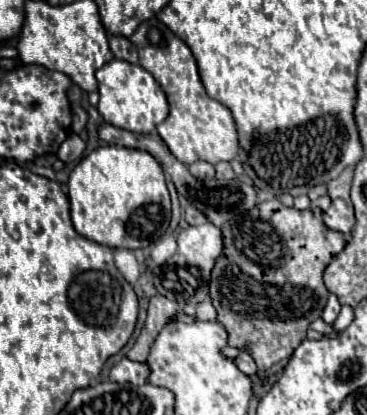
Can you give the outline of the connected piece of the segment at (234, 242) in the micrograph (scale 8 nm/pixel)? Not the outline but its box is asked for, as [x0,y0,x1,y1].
[210,200,351,372]

